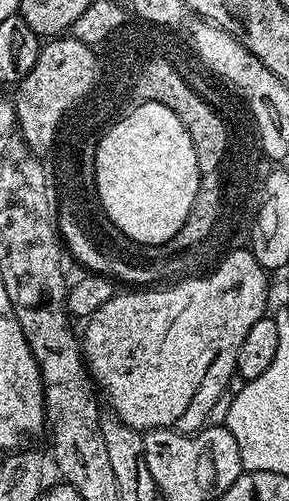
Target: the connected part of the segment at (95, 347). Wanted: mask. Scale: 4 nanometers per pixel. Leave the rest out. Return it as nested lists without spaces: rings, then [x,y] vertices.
[[[249,249],[228,252],[219,268],[204,279],[187,279],[160,291],[131,289],[128,295],[116,293],[86,320],[87,328],[81,331],[81,348],[87,374],[105,403],[107,398],[110,414],[133,430],[140,433],[166,427],[184,433],[200,430],[208,422],[207,414],[218,405],[231,375],[233,379],[236,374],[235,358],[241,341],[245,341],[245,333],[268,314],[269,275]]]

